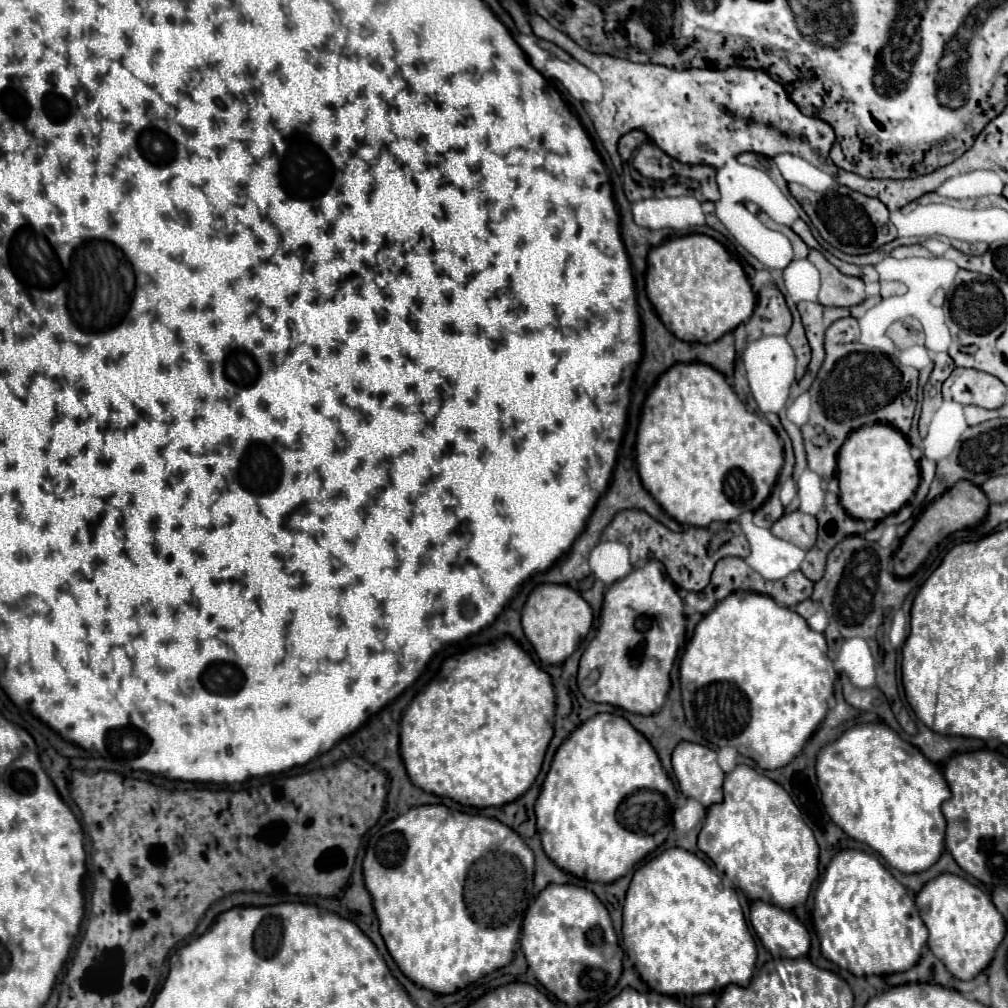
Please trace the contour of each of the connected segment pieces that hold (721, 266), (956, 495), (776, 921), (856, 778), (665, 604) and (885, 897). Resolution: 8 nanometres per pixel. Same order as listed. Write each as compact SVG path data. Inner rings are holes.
M705 234L669 238L651 248L647 268L647 296L665 328L683 342L715 342L747 322L757 296L743 266L727 248Z
M961 480L959 484L955 484L955 488L949 488L939 500L935 500L933 504L929 504L925 508L925 512L921 514L921 518L915 522L915 526L911 528L911 532L903 538L899 550L893 554L893 564L895 564L895 574L899 578L907 578L911 576L921 562L927 558L927 552L937 546L945 536L963 530L963 528L973 528L975 524L979 524L989 510L989 500L983 494L983 490L967 480Z
M753 902L751 926L775 958L801 958L809 952L809 932L793 912L783 912L767 902Z
M883 722L859 724L835 742L827 744L817 754L817 782L823 798L823 806L829 818L851 838L865 842L879 852L887 864L905 874L915 874L931 868L945 850L945 816L941 804L951 798L949 784L943 778L941 768L927 760L923 752L905 742L893 728Z
M649 560L645 566L635 568L629 576L607 588L597 636L583 652L579 664L579 690L591 702L611 704L641 716L655 714L665 702L669 672L683 640L683 600L679 598L673 582L667 578L663 564ZM639 618L641 630L635 628Z
M839 852L815 890L813 924L827 960L855 976L887 976L913 968L927 942L927 928L915 908L915 896L871 854Z

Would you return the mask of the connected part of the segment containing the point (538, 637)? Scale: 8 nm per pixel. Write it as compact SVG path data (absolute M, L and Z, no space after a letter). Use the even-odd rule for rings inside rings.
M565 584L537 586L529 594L527 604L521 610L523 632L543 664L563 664L577 650L579 642L589 634L591 622L593 622L591 606L581 598L579 592Z

